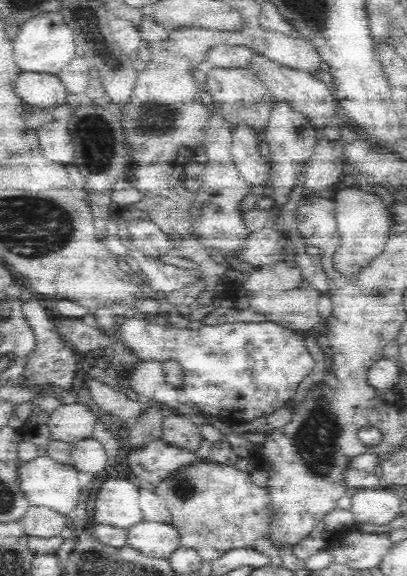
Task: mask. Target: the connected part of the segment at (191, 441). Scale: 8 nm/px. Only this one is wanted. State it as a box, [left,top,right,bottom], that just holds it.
[160,413,202,452]

